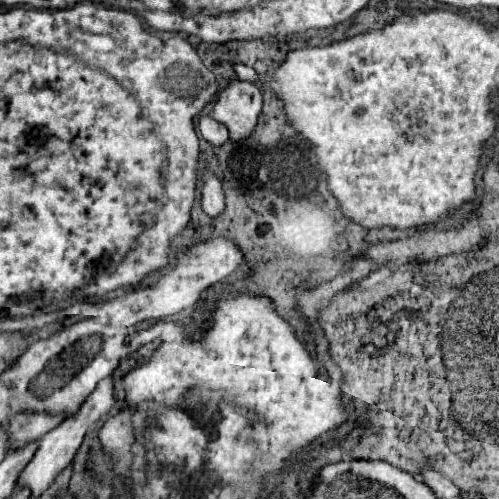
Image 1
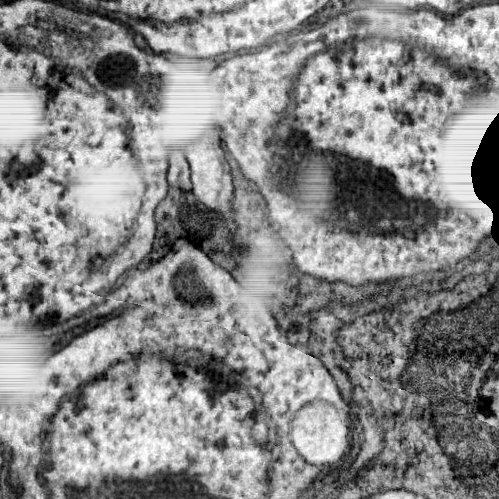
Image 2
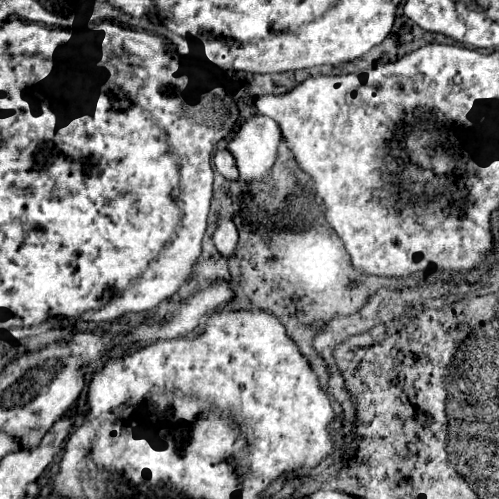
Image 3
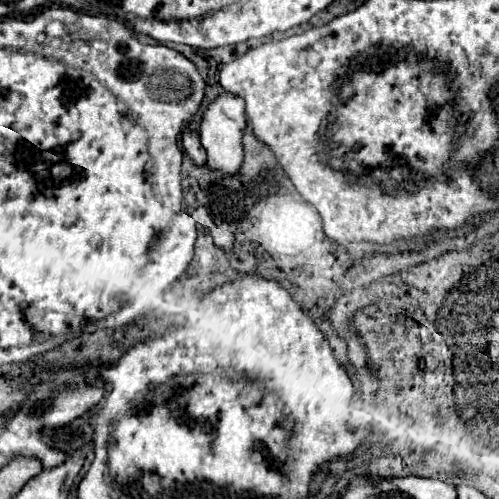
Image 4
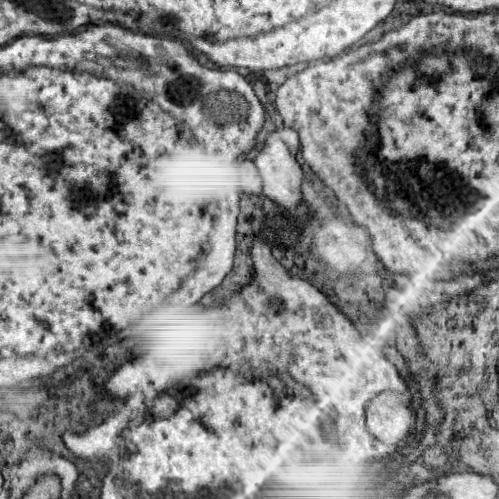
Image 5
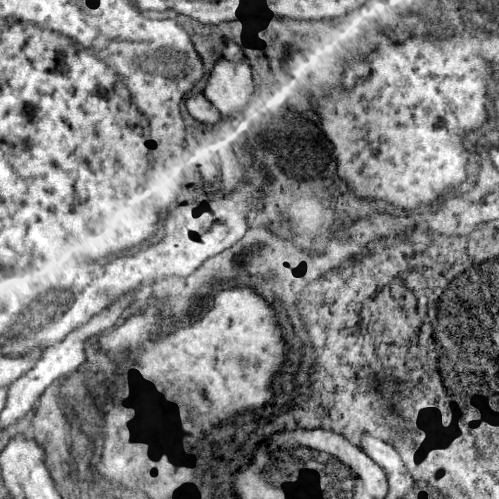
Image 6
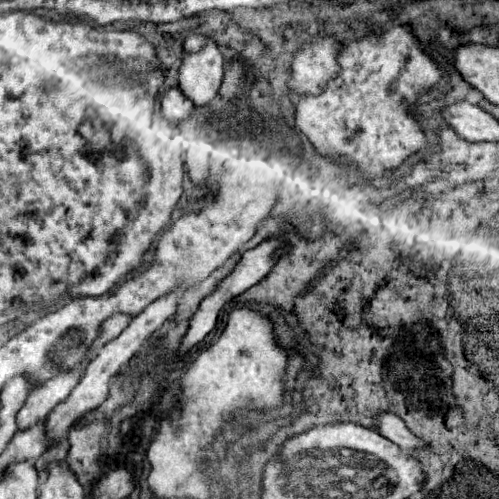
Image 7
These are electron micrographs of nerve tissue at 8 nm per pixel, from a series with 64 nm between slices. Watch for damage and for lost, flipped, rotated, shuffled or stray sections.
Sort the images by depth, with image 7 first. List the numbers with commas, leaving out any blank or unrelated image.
7, 6, 1, 3, 4, 5, 2

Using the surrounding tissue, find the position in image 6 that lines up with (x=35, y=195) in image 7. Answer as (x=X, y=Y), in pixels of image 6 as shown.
(x=31, y=160)

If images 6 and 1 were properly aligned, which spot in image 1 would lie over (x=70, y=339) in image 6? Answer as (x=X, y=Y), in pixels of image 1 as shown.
(x=108, y=378)

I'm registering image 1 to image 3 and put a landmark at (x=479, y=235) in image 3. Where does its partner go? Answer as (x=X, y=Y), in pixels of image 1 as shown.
(x=471, y=195)

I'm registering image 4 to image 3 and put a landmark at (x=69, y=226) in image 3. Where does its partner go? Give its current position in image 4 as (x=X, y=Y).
(x=59, y=227)

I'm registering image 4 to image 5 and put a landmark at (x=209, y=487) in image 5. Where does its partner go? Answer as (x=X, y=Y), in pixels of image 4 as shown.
(x=185, y=481)

